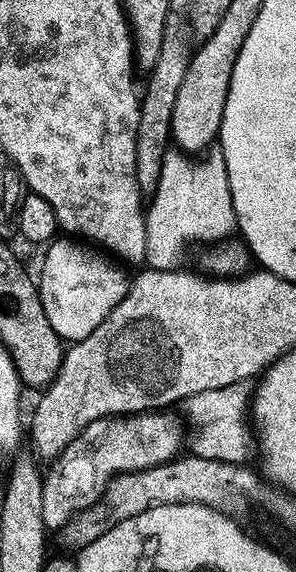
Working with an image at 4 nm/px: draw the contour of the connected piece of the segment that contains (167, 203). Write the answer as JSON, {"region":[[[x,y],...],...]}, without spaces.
{"region":[[[212,146],[198,158],[192,158],[182,150],[168,150],[161,166],[157,190],[148,204],[151,204],[145,208],[145,264],[148,268],[174,269],[190,244],[211,246],[228,239],[237,225],[222,147]]]}

